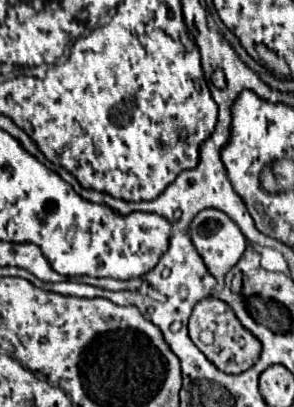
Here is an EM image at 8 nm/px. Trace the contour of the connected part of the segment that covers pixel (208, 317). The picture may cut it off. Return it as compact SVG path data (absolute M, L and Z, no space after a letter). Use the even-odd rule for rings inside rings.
M214 297L202 299L192 311L188 327L190 327L192 343L204 353L204 357L210 363L214 363L224 373L242 373L250 369L260 357L260 349L262 349L260 341L240 325L232 309L220 299Z

